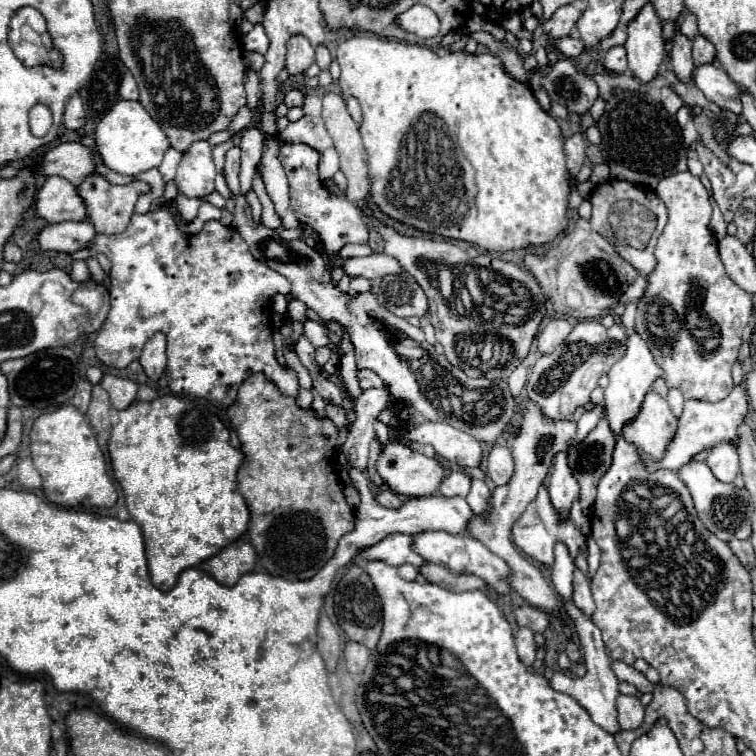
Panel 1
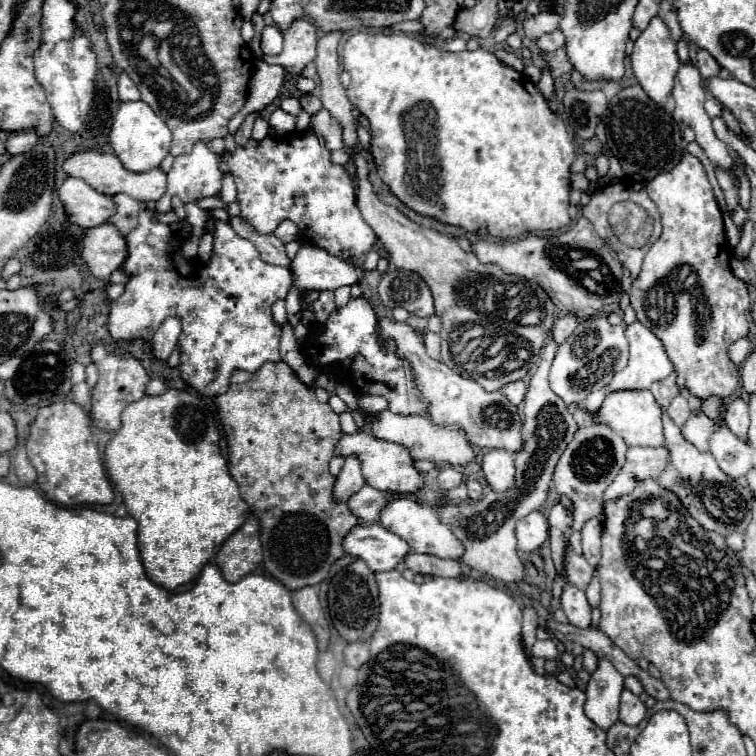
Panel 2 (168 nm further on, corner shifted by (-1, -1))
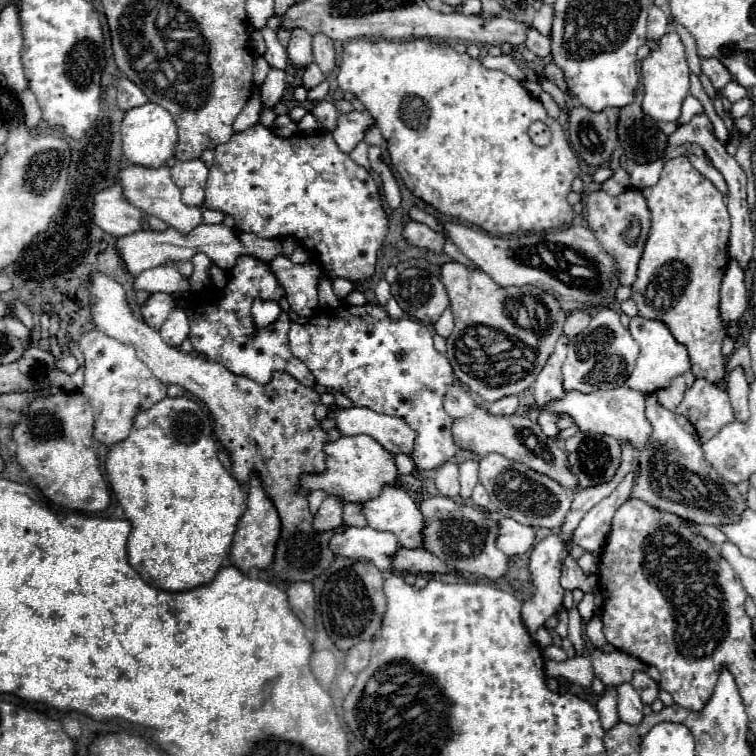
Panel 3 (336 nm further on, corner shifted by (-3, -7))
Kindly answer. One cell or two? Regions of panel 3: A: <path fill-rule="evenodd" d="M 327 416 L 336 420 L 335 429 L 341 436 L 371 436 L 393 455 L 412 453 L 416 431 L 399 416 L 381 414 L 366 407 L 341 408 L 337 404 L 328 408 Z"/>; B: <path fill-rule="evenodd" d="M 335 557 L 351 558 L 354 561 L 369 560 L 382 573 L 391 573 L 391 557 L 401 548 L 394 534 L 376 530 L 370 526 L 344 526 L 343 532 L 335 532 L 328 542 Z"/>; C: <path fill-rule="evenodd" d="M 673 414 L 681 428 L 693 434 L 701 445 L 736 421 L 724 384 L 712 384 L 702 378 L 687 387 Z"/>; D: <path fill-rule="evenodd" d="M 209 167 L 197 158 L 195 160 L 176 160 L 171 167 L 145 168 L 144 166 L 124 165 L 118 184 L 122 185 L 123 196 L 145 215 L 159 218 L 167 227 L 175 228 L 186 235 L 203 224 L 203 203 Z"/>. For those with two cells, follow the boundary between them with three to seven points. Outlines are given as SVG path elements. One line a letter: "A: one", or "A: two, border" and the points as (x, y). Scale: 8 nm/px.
A: one
B: one
C: one
D: two, border (169, 167), (169, 175), (177, 185), (181, 198), (187, 204), (196, 204), (202, 207)

